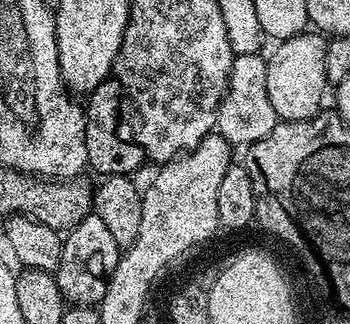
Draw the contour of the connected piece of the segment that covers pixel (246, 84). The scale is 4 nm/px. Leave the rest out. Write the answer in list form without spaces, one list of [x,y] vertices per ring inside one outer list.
[[[246,53],[237,55],[232,61],[228,75],[228,89],[216,111],[216,128],[233,146],[247,146],[266,138],[278,122],[274,106],[270,106],[270,94],[266,94],[266,70],[268,61],[263,55]]]

